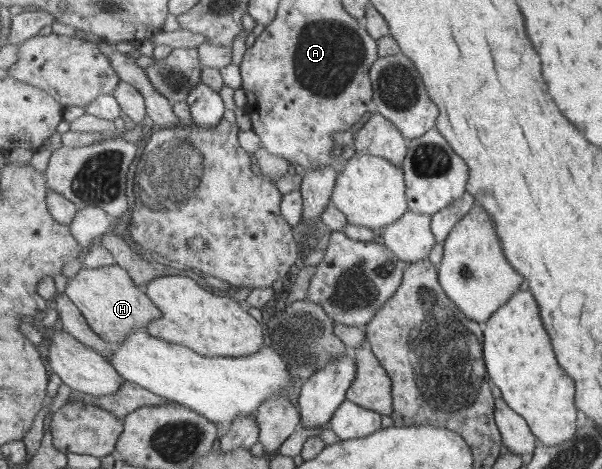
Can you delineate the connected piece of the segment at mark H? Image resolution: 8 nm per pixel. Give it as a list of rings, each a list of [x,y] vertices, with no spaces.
[[[116,264],[95,269],[80,269],[78,275],[68,280],[64,293],[81,310],[98,336],[118,346],[124,343],[130,334],[146,330],[150,322],[162,317],[162,310],[146,292],[138,290],[128,272]]]

